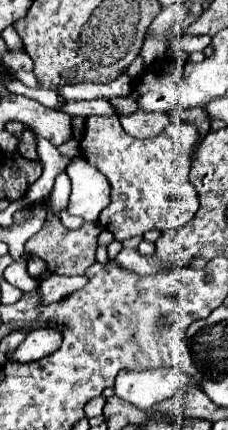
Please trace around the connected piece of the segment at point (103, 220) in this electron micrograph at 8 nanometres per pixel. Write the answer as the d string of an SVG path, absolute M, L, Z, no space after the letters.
M117 115L87 117L79 151L111 183L111 203L99 215L101 227L111 231L117 241L125 241L151 229L179 229L191 221L199 209L199 199L187 175L191 151L199 137L199 129L181 119L171 119L167 129L153 139L133 139L121 129Z

